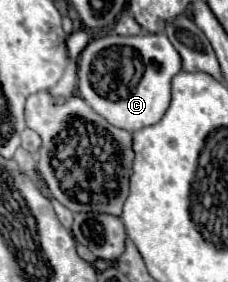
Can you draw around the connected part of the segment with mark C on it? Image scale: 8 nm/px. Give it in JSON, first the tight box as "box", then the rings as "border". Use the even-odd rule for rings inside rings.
{"box":[78,33,182,131],"border":[[[144,33],[134,37],[104,35],[98,39],[92,39],[80,53],[78,93],[110,125],[126,129],[126,131],[138,131],[162,119],[162,115],[166,113],[166,107],[170,105],[170,81],[176,73],[180,73],[180,69],[182,69],[180,55],[172,47],[172,43],[166,39],[164,33]]]}

